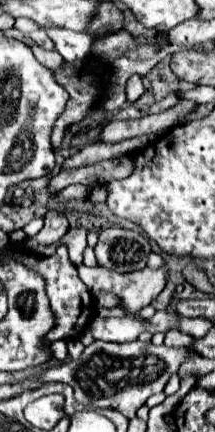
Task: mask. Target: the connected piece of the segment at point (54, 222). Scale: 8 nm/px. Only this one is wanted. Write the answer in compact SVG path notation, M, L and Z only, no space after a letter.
M47 211L43 219L45 219L43 229L41 229L37 235L25 239L25 245L27 245L29 249L35 249L37 245L55 245L55 243L59 243L61 237L69 231L69 221L67 221L67 217L65 217L63 213L59 213L59 211Z

